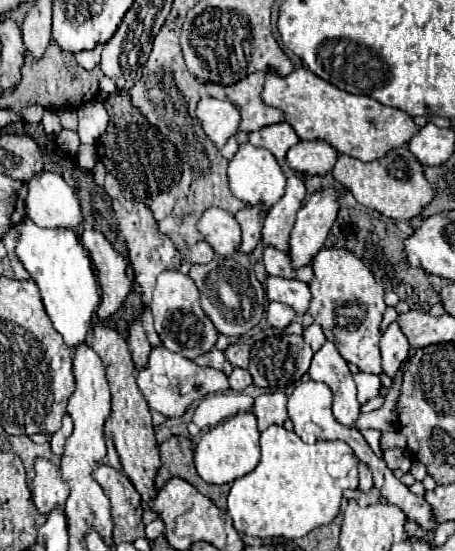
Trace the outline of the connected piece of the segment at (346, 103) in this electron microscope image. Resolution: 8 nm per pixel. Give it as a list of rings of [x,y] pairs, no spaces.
[[[298,68],[286,78],[278,76],[276,72],[266,72],[262,100],[268,106],[284,110],[286,122],[302,140],[324,140],[332,144],[340,154],[358,158],[362,162],[380,160],[384,154],[406,146],[410,138],[420,130],[414,124],[414,118],[402,110],[384,106],[368,96],[356,96],[338,90],[306,68]]]

